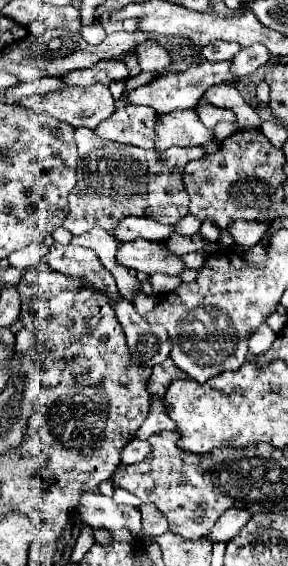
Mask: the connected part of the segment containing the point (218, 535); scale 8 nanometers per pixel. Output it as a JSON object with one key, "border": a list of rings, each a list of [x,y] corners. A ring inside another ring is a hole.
{"border":[[[230,508],[228,512],[224,512],[224,514],[218,518],[218,522],[216,522],[214,528],[208,532],[206,538],[208,538],[210,542],[228,542],[228,540],[232,540],[232,538],[238,534],[238,530],[240,530],[248,520],[250,520],[248,512],[238,510],[238,508]]]}

